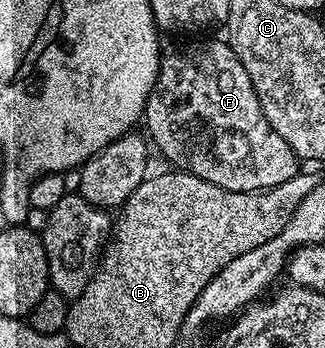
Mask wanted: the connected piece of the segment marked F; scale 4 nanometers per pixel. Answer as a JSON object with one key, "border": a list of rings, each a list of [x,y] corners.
{"border":[[[205,38],[189,39],[187,43],[179,43],[169,48],[166,46],[160,54],[158,75],[150,95],[147,97],[143,116],[144,126],[147,125],[147,129],[145,128],[146,134],[150,137],[154,148],[156,145],[162,155],[174,164],[172,165],[174,168],[197,175],[198,178],[205,179],[206,182],[217,183],[217,187],[225,187],[225,191],[254,193],[277,187],[281,183],[285,183],[285,179],[293,179],[293,175],[301,172],[299,156],[289,147],[289,143],[285,143],[285,139],[281,139],[281,135],[277,135],[277,131],[273,131],[269,119],[265,119],[265,111],[257,99],[257,91],[253,91],[253,83],[249,79],[249,71],[245,71],[245,67],[241,67],[241,59],[237,59],[237,55],[231,50],[231,46],[227,44],[226,40],[219,39],[217,41]]]}

